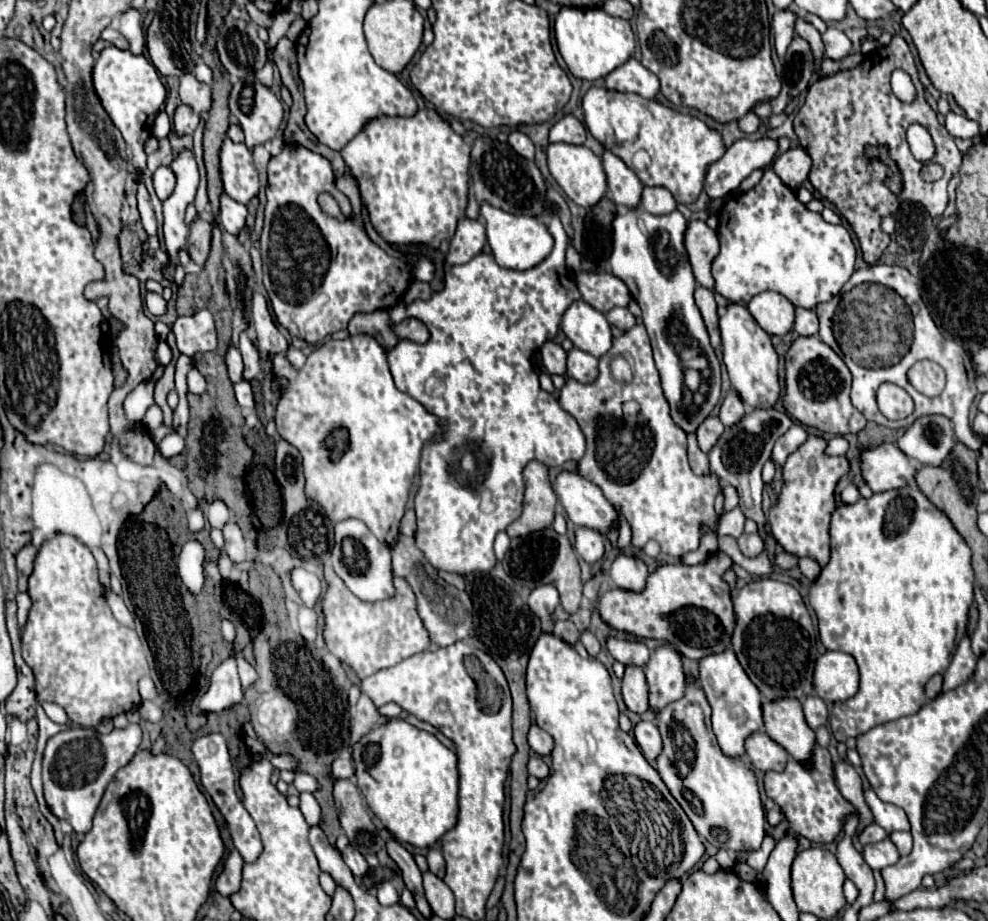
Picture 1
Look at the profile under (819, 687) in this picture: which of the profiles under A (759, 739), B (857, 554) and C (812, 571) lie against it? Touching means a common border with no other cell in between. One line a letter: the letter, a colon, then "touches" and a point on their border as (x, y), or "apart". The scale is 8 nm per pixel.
A: apart
B: touches (858, 673)
C: apart

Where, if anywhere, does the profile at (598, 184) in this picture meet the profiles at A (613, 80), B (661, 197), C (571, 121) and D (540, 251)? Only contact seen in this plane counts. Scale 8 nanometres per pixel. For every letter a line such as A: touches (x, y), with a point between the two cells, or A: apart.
A: apart
B: apart
C: touches (567, 142)
D: apart

